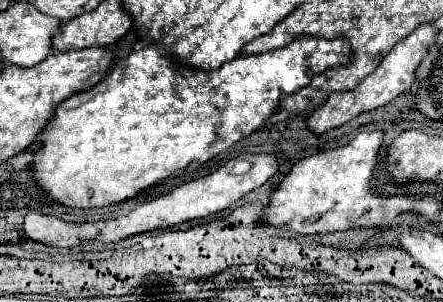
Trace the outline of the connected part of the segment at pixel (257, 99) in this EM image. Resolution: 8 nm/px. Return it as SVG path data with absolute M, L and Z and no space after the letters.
M299 37L283 49L237 57L215 71L199 71L169 61L169 57L161 55L153 43L145 45L117 61L93 89L75 93L55 107L53 117L37 135L41 147L31 163L33 179L55 205L93 209L123 203L175 171L185 169L189 163L205 163L239 139L251 135L273 115L281 93L295 93L301 87L307 87L311 79L325 69L345 65L349 55L351 49L347 39L325 41L319 37Z

